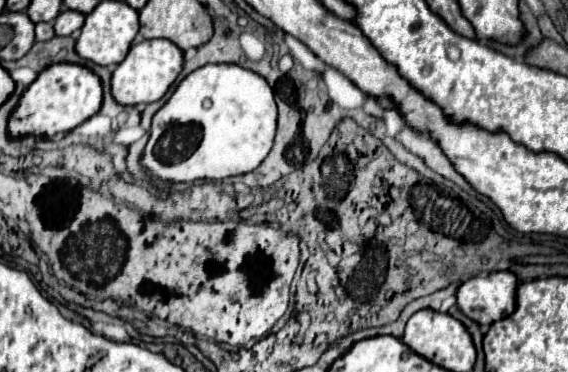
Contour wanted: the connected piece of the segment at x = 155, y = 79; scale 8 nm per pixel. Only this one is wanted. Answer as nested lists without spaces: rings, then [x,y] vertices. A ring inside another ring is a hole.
[[[145,39],[135,43],[123,63],[117,65],[111,79],[111,93],[121,105],[153,103],[165,97],[183,69],[183,51],[169,39]]]

